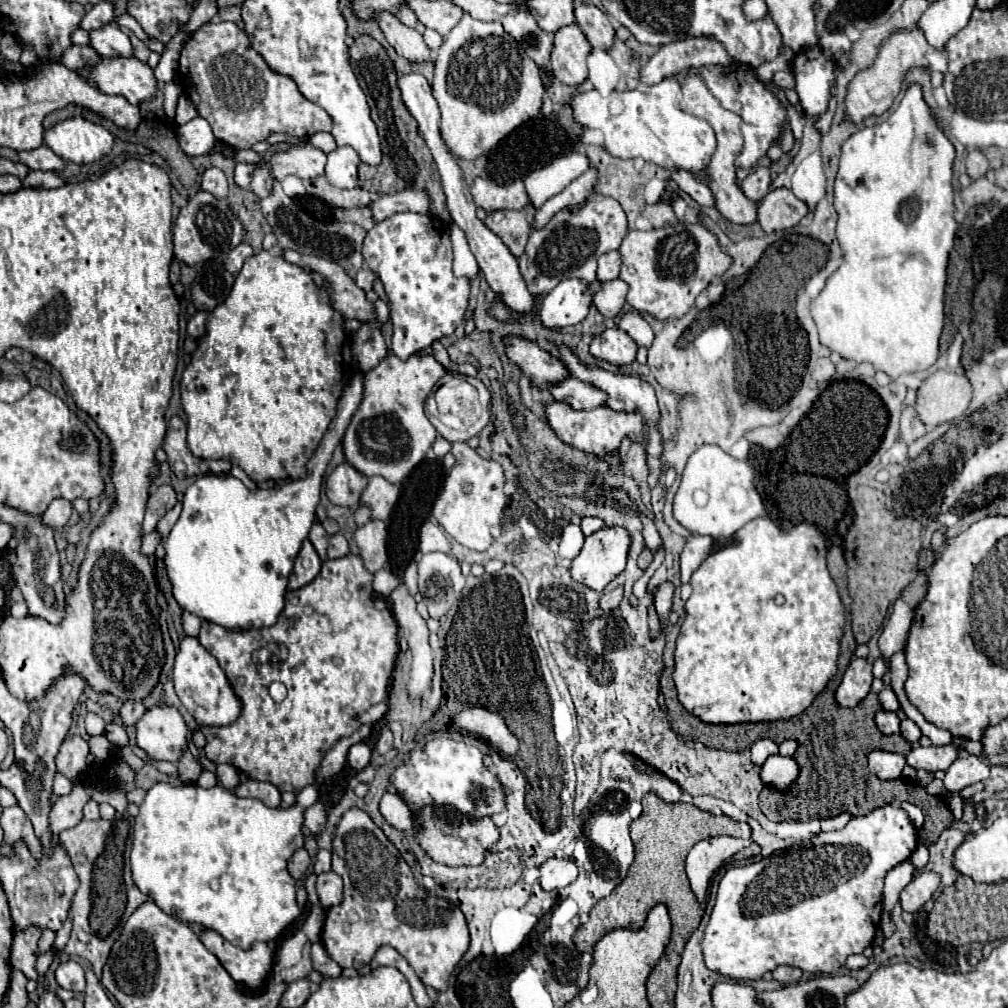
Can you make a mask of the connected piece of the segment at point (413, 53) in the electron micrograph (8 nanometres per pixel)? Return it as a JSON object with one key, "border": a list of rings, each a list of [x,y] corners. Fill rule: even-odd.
{"border":[[[384,11],[382,15],[378,15],[376,21],[378,21],[380,29],[384,31],[388,43],[396,49],[396,53],[400,57],[408,59],[410,63],[428,63],[428,61],[432,61],[430,49],[424,43],[424,37],[416,29],[410,29],[410,27],[402,25],[388,11]]]}

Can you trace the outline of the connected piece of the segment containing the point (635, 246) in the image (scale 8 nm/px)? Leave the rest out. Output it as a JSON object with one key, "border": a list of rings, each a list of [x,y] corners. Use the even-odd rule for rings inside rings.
{"border":[[[678,223],[678,227],[666,229],[628,231],[618,251],[622,255],[620,279],[630,285],[626,297],[628,305],[638,313],[650,313],[660,321],[684,317],[694,307],[698,293],[732,263],[732,259],[720,249],[714,233],[702,225],[690,223]],[[630,265],[634,271],[628,269]]]}

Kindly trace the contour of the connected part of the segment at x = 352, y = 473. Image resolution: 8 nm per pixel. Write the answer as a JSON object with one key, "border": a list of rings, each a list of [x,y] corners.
{"border":[[[342,463],[332,471],[326,481],[326,497],[338,507],[356,509],[366,483],[368,479],[362,473],[358,473],[352,465]]]}

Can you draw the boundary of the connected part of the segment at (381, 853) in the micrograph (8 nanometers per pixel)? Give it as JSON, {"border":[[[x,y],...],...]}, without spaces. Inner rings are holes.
{"border":[[[350,809],[342,815],[336,827],[336,837],[332,841],[332,871],[344,881],[344,901],[338,907],[326,911],[326,921],[322,927],[322,945],[330,959],[334,959],[342,969],[360,969],[372,961],[382,945],[394,947],[416,971],[424,985],[434,987],[438,993],[448,989],[448,977],[454,967],[468,951],[468,925],[462,911],[446,899],[428,899],[428,893],[416,883],[410,867],[398,855],[398,849],[386,839],[380,827],[360,809]]]}

